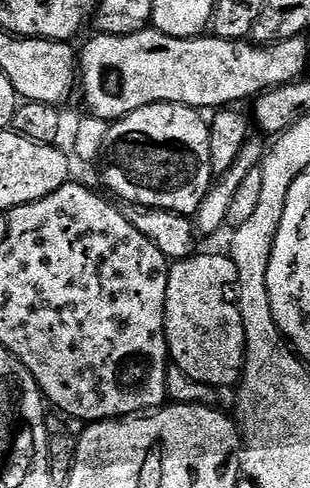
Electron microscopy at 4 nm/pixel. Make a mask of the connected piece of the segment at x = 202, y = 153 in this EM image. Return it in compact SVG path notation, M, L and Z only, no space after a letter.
M162 102L137 108L137 112L118 119L109 128L101 159L102 165L107 165L103 170L103 182L116 194L116 199L124 198L124 203L148 210L172 210L188 216L198 215L201 204L213 185L209 160L210 131L208 119L192 106Z

